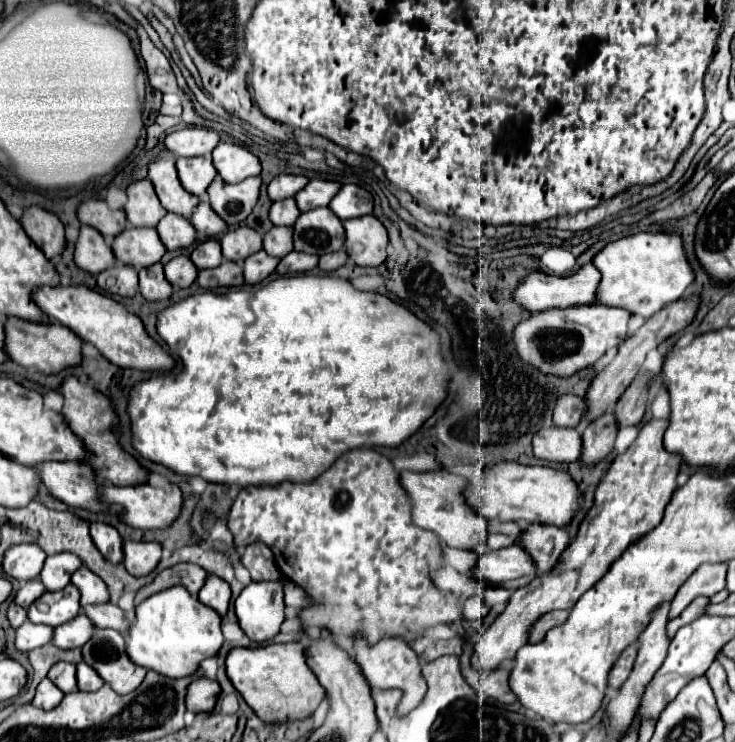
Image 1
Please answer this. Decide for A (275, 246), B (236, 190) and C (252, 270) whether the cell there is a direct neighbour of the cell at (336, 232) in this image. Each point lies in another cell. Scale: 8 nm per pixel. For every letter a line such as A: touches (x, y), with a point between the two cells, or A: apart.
A: touches (292, 238)
B: apart
C: apart

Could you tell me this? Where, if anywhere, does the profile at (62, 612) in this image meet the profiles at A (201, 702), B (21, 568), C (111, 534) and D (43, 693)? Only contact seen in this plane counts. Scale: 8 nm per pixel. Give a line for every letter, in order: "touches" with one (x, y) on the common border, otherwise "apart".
A: apart
B: apart
C: apart
D: apart

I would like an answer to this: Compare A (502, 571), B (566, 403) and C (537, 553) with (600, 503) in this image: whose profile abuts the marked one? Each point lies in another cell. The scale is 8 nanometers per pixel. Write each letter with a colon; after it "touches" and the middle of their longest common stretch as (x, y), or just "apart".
A: touches (526, 583)
B: apart
C: touches (557, 559)

